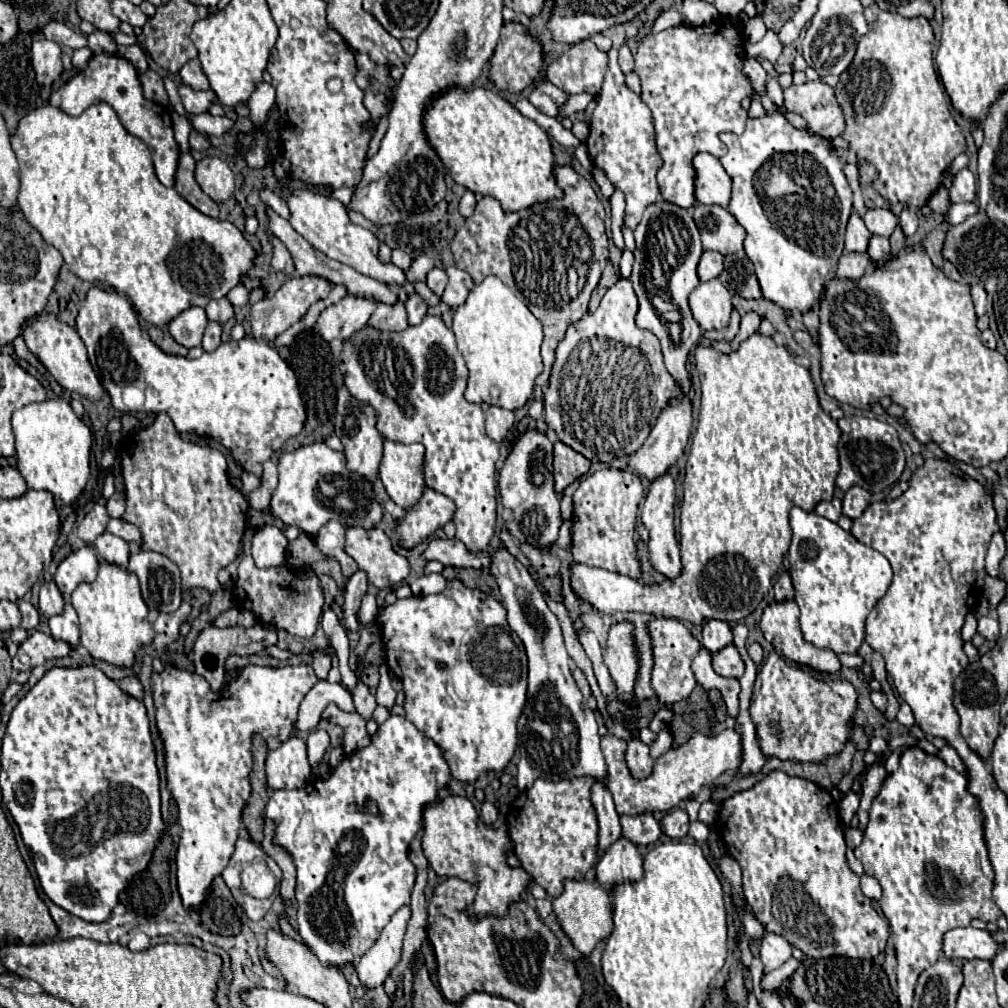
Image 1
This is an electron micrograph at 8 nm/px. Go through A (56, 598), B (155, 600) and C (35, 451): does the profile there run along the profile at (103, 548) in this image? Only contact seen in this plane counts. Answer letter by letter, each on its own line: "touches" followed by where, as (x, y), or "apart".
A: apart
B: touches (128, 558)
C: apart

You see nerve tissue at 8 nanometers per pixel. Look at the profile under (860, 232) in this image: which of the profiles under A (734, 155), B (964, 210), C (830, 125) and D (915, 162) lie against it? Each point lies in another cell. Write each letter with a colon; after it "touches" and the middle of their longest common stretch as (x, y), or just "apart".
A: touches (845, 231)
B: apart
C: apart
D: apart

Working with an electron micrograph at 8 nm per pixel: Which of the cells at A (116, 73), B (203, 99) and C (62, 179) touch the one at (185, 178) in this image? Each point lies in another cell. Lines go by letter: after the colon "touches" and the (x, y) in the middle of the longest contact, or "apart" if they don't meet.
A: touches (176, 170)
B: apart
C: touches (193, 205)

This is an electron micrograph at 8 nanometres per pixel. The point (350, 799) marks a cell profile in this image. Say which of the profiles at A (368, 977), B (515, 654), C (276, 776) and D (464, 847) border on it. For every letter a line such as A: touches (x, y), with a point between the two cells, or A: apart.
A: touches (379, 933)
B: touches (433, 741)
C: touches (291, 789)
D: touches (422, 811)

